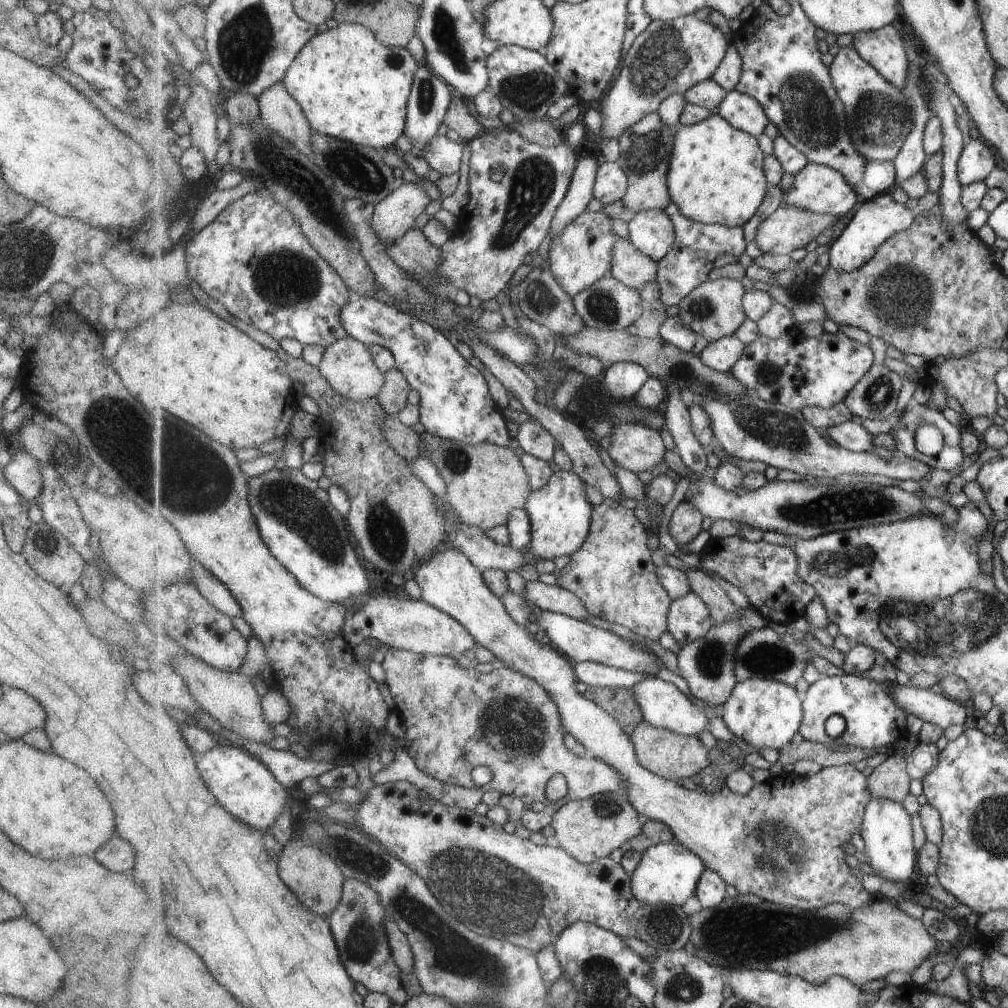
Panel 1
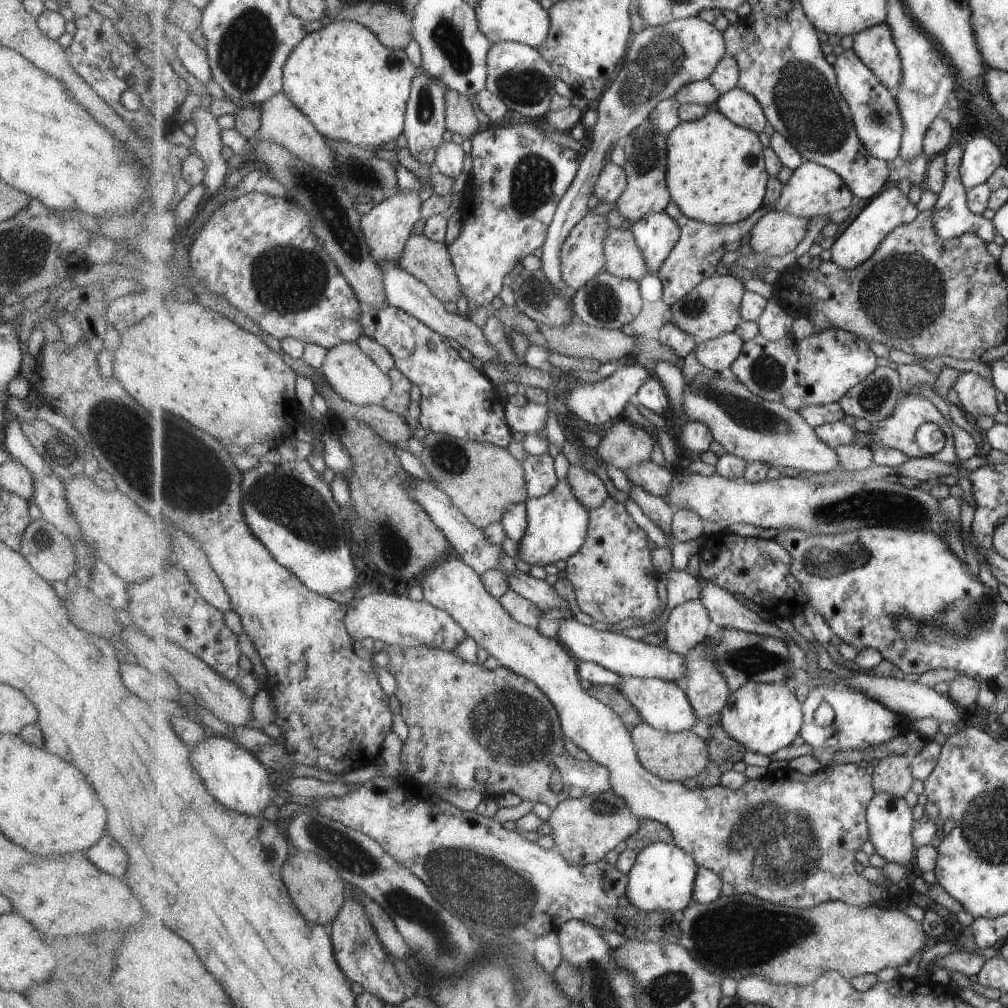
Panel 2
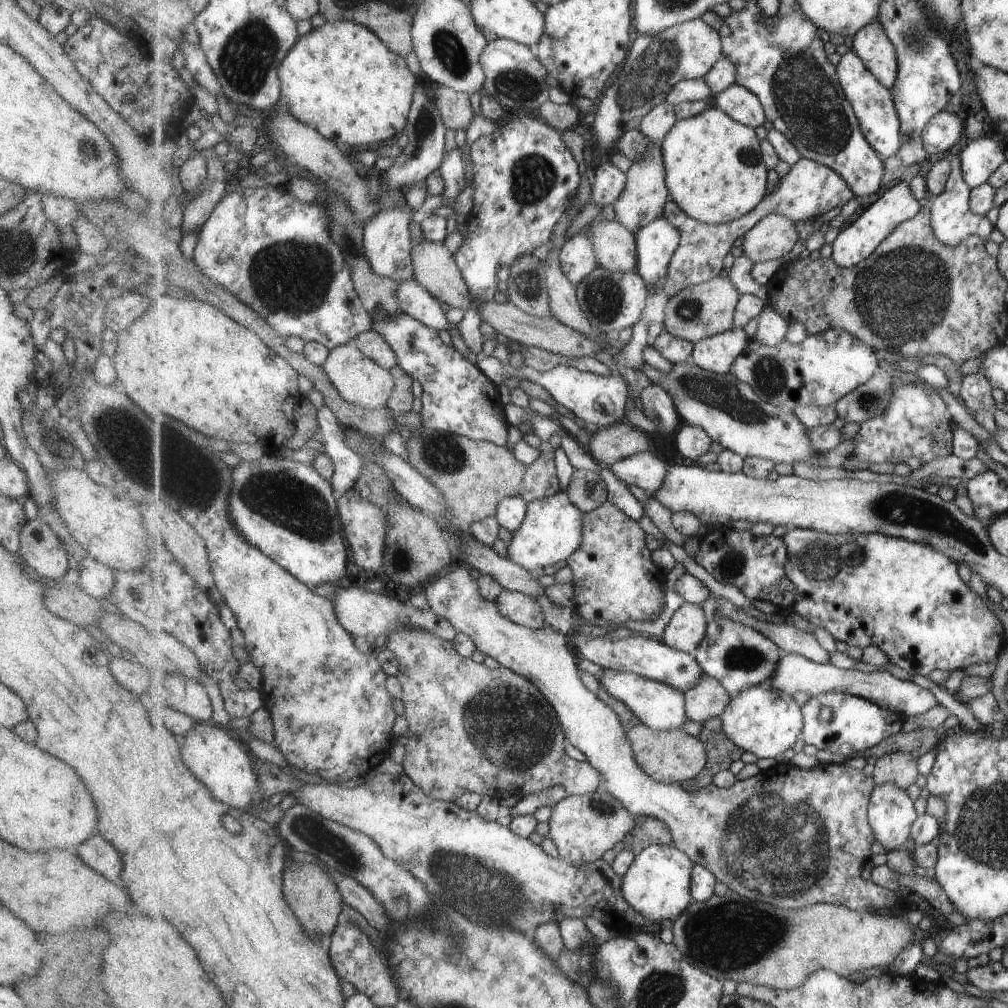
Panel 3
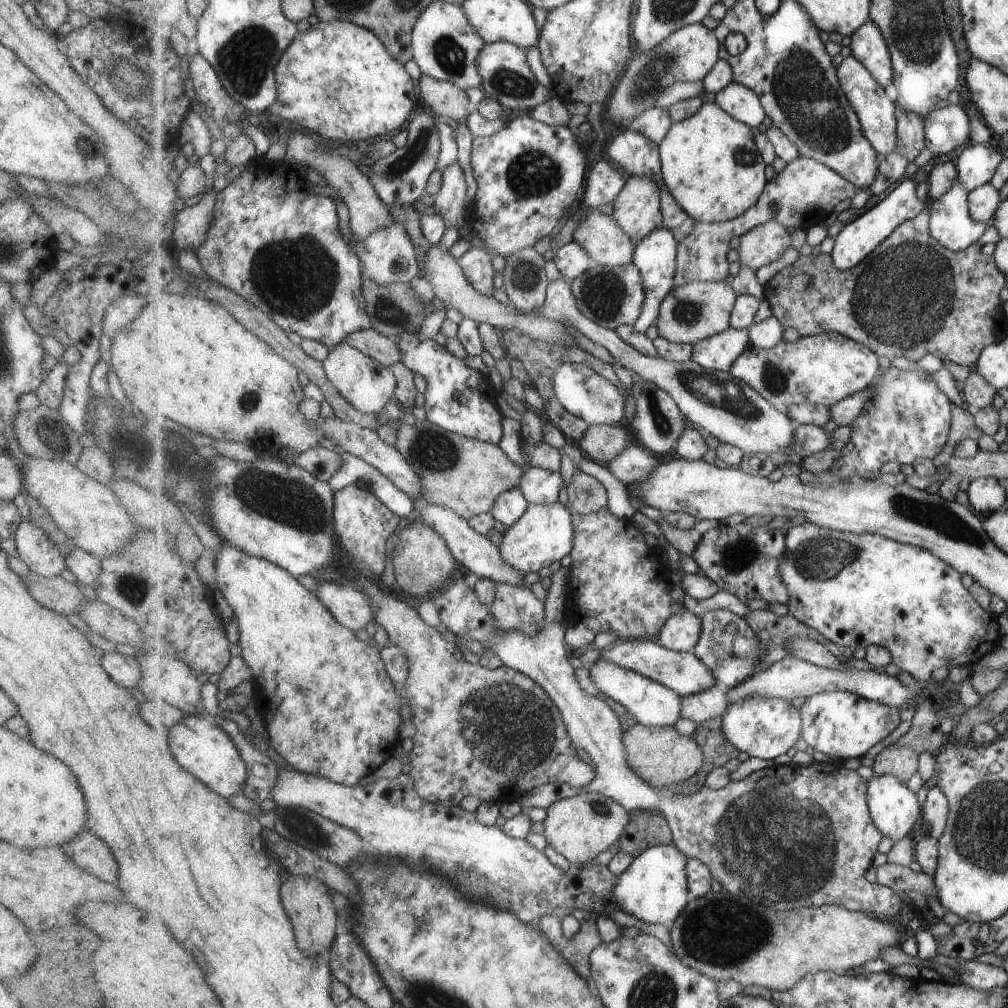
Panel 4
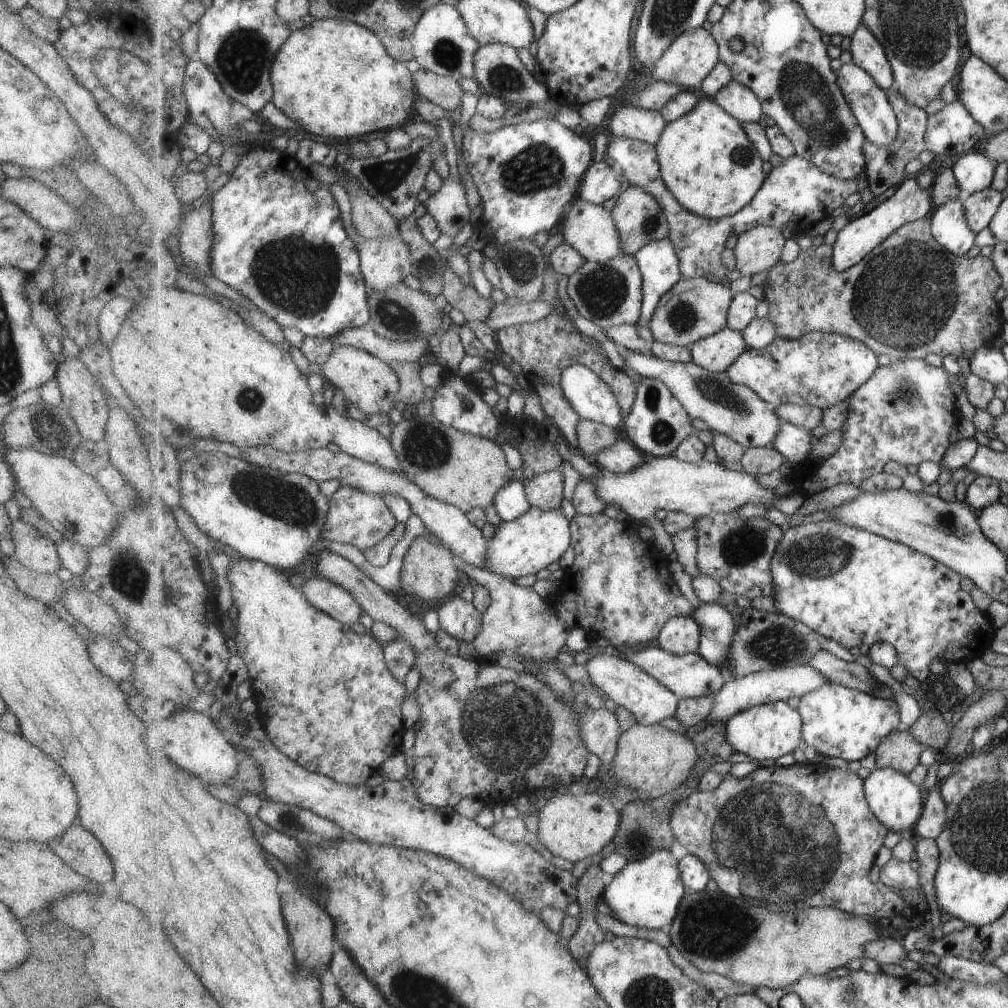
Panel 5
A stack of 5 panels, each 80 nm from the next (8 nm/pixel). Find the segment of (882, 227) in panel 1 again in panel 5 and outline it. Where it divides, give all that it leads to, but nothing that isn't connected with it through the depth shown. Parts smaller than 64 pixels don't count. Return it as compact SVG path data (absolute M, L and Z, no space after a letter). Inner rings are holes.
M917 175L906 178L894 195L884 200L872 211L857 218L850 218L848 223L838 232L834 245L833 266L843 272L861 262L869 252L885 242L897 229L907 223L931 216L935 209L930 188L923 189L917 182Z

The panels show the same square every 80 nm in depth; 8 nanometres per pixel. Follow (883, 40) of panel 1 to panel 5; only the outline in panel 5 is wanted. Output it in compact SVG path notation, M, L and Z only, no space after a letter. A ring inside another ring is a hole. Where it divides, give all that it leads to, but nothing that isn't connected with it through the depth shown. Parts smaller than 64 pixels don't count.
M863 24L851 39L849 51L852 54L852 62L869 72L880 88L887 90L895 87L892 63L875 34Z

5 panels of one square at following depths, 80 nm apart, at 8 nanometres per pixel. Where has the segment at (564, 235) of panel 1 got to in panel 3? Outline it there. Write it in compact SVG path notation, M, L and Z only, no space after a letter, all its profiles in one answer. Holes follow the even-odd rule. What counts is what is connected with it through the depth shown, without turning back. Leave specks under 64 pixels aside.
M593 220L590 224L580 228L567 240L561 250L563 273L573 282L573 285L581 284L599 266L593 236L589 236L589 230L593 232L593 226L597 223Z

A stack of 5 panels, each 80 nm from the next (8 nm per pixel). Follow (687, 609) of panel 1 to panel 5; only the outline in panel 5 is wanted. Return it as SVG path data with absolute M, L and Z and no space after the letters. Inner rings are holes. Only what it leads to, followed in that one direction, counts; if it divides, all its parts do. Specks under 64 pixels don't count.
M694 616L674 617L658 639L659 647L673 655L699 653L702 637Z

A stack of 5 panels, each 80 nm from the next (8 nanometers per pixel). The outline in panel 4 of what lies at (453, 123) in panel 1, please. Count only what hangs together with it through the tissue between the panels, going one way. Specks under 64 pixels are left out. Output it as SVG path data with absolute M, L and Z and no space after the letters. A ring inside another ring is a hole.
M424 73L420 76L419 88L425 106L438 118L453 124L467 120L471 114L473 107L469 102L469 96L461 88L443 80L435 80Z

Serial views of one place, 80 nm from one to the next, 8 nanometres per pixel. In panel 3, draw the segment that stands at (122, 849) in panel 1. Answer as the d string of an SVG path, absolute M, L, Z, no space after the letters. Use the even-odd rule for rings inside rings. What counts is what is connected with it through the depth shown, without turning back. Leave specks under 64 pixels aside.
M97 834L89 836L79 846L73 848L73 854L83 864L87 864L91 870L97 870L103 878L111 880L113 884L119 882L121 860L119 860L117 852L113 850L113 846L109 846L109 842L105 842L101 836L97 836Z

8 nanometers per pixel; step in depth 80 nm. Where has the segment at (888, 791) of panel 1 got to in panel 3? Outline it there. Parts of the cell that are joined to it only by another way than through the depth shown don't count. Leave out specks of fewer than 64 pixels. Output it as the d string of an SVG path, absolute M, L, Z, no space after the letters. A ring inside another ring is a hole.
M893 752L876 760L874 782L876 786L893 782L901 790L908 791L919 778L917 756L907 752Z

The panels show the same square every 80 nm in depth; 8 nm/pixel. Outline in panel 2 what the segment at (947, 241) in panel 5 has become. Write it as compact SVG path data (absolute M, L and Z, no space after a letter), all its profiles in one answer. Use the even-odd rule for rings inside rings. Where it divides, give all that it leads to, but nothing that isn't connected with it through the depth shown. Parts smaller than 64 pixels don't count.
M957 136L955 140L949 144L948 149L944 151L947 179L945 180L945 187L941 190L941 193L938 195L938 201L933 207L936 215L937 235L940 235L944 240L951 240L951 238L961 236L963 232L971 232L984 242L991 242L995 236L995 232L990 220L985 220L981 215L975 215L967 210L965 202L966 189L963 187L963 184L961 184L958 174L962 147L963 145L958 142Z

